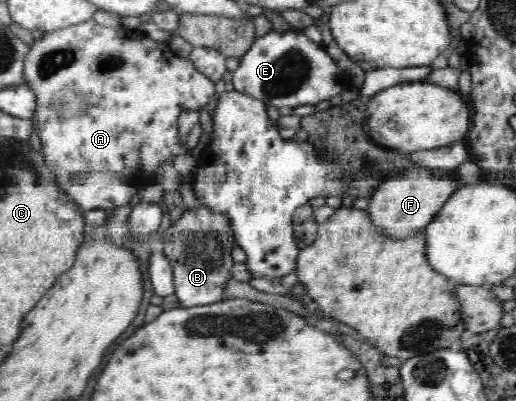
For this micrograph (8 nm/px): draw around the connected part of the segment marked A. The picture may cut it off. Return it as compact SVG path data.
M89 19L83 23L75 23L69 27L55 29L45 33L41 41L35 41L30 47L25 59L25 79L24 83L33 89L37 96L37 108L31 120L35 133L39 135L39 146L43 151L45 163L55 172L57 181L69 177L83 177L91 172L112 171L121 173L127 177L127 173L139 171L139 173L156 173L157 169L167 162L173 161L175 157L188 153L190 147L181 142L178 129L178 117L181 112L199 111L216 100L215 84L207 76L197 71L191 59L184 59L171 50L169 43L156 42L138 30L132 30L123 26L105 27L97 24L95 20Z

